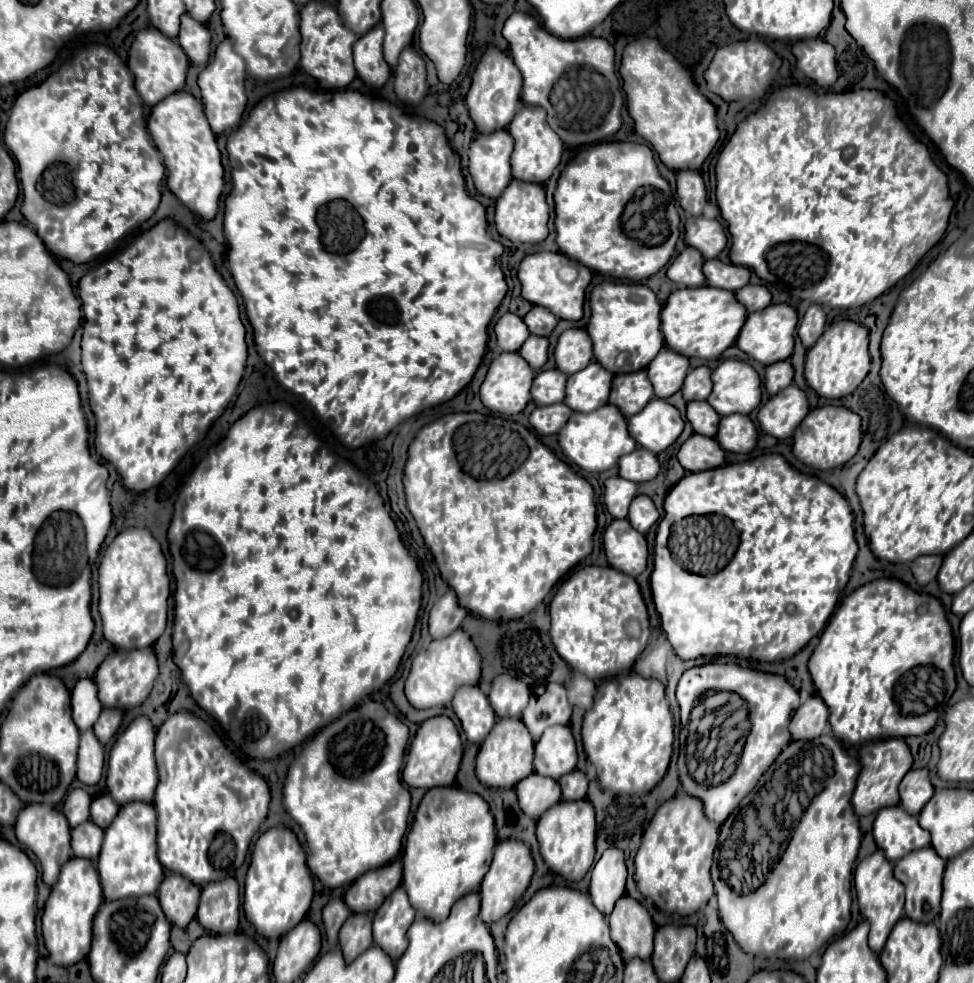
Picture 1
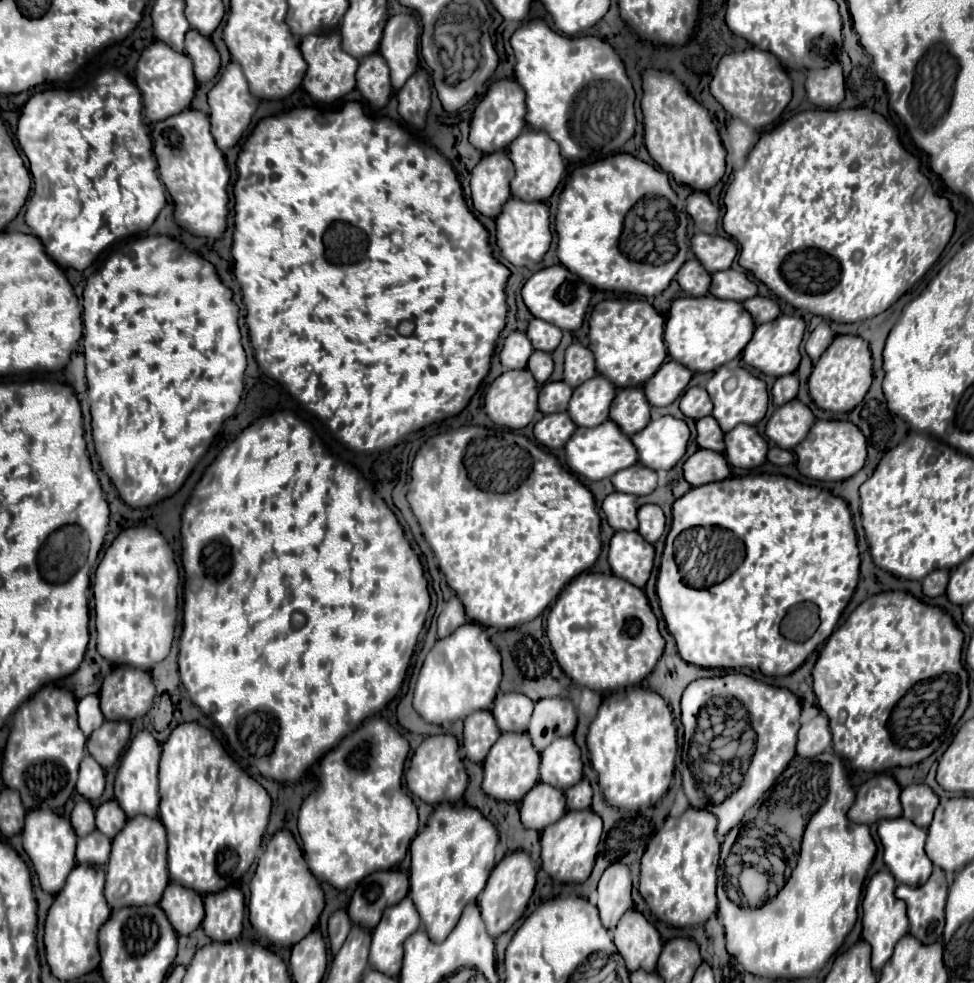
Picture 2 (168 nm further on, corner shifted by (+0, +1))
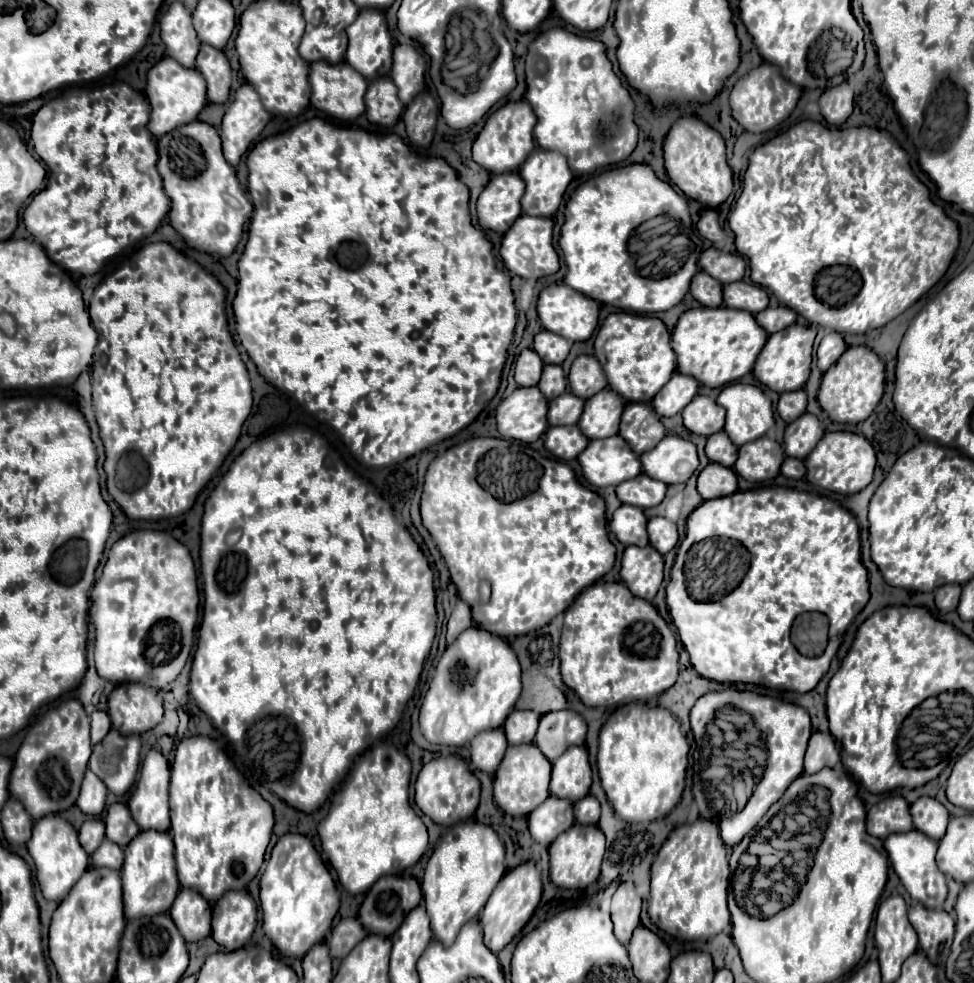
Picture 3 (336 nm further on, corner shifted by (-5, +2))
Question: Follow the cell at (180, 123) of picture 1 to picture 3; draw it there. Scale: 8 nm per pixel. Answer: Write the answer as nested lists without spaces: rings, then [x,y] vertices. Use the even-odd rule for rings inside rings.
[[[189,122],[157,140],[159,164],[165,194],[171,198],[169,222],[187,246],[229,256],[243,236],[243,226],[251,216],[251,202],[245,196],[235,168],[223,156],[219,132],[205,122]]]

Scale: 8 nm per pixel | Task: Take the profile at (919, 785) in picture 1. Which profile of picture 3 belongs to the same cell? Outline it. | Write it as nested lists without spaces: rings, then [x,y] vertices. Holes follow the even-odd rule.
[[[929,796],[919,798],[911,806],[911,816],[913,816],[913,826],[931,840],[939,842],[945,836],[949,824],[949,812],[939,800]]]

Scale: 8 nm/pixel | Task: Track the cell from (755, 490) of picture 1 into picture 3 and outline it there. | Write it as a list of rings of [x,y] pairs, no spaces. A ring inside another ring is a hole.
[[[777,486],[735,492],[725,498],[703,502],[699,508],[695,508],[687,518],[687,536],[680,543],[671,580],[666,588],[666,602],[677,635],[683,646],[687,646],[691,664],[703,678],[777,690],[787,688],[799,694],[811,692],[825,676],[831,660],[837,656],[849,624],[853,622],[857,610],[865,608],[867,600],[869,584],[867,570],[861,564],[859,526],[855,516],[829,498]],[[803,612],[821,612],[831,622],[829,646],[819,658],[801,656],[789,640],[791,624],[795,616]]]

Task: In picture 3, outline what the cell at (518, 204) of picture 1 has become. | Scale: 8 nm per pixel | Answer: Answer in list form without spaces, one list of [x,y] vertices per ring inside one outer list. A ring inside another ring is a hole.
[[[523,214],[517,218],[517,222],[509,228],[509,234],[503,236],[503,246],[501,246],[501,258],[503,266],[521,278],[545,278],[551,276],[559,270],[559,256],[553,248],[553,222],[549,218],[529,218]]]

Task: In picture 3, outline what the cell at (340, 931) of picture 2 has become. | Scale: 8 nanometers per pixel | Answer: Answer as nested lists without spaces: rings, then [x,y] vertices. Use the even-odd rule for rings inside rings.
[[[343,918],[331,932],[331,938],[327,940],[327,946],[331,948],[333,958],[345,958],[353,946],[357,946],[367,936],[365,928],[357,918]]]

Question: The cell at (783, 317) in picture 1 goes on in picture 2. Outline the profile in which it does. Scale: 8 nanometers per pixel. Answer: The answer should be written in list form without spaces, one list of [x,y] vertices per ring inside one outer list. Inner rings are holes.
[[[778,315],[774,321],[760,323],[760,325],[756,325],[752,339],[748,341],[748,345],[742,351],[742,361],[748,367],[760,369],[764,375],[770,375],[770,377],[794,373],[798,363],[800,363],[798,347],[800,347],[800,341],[804,337],[804,331],[806,331],[806,323],[794,315]]]

